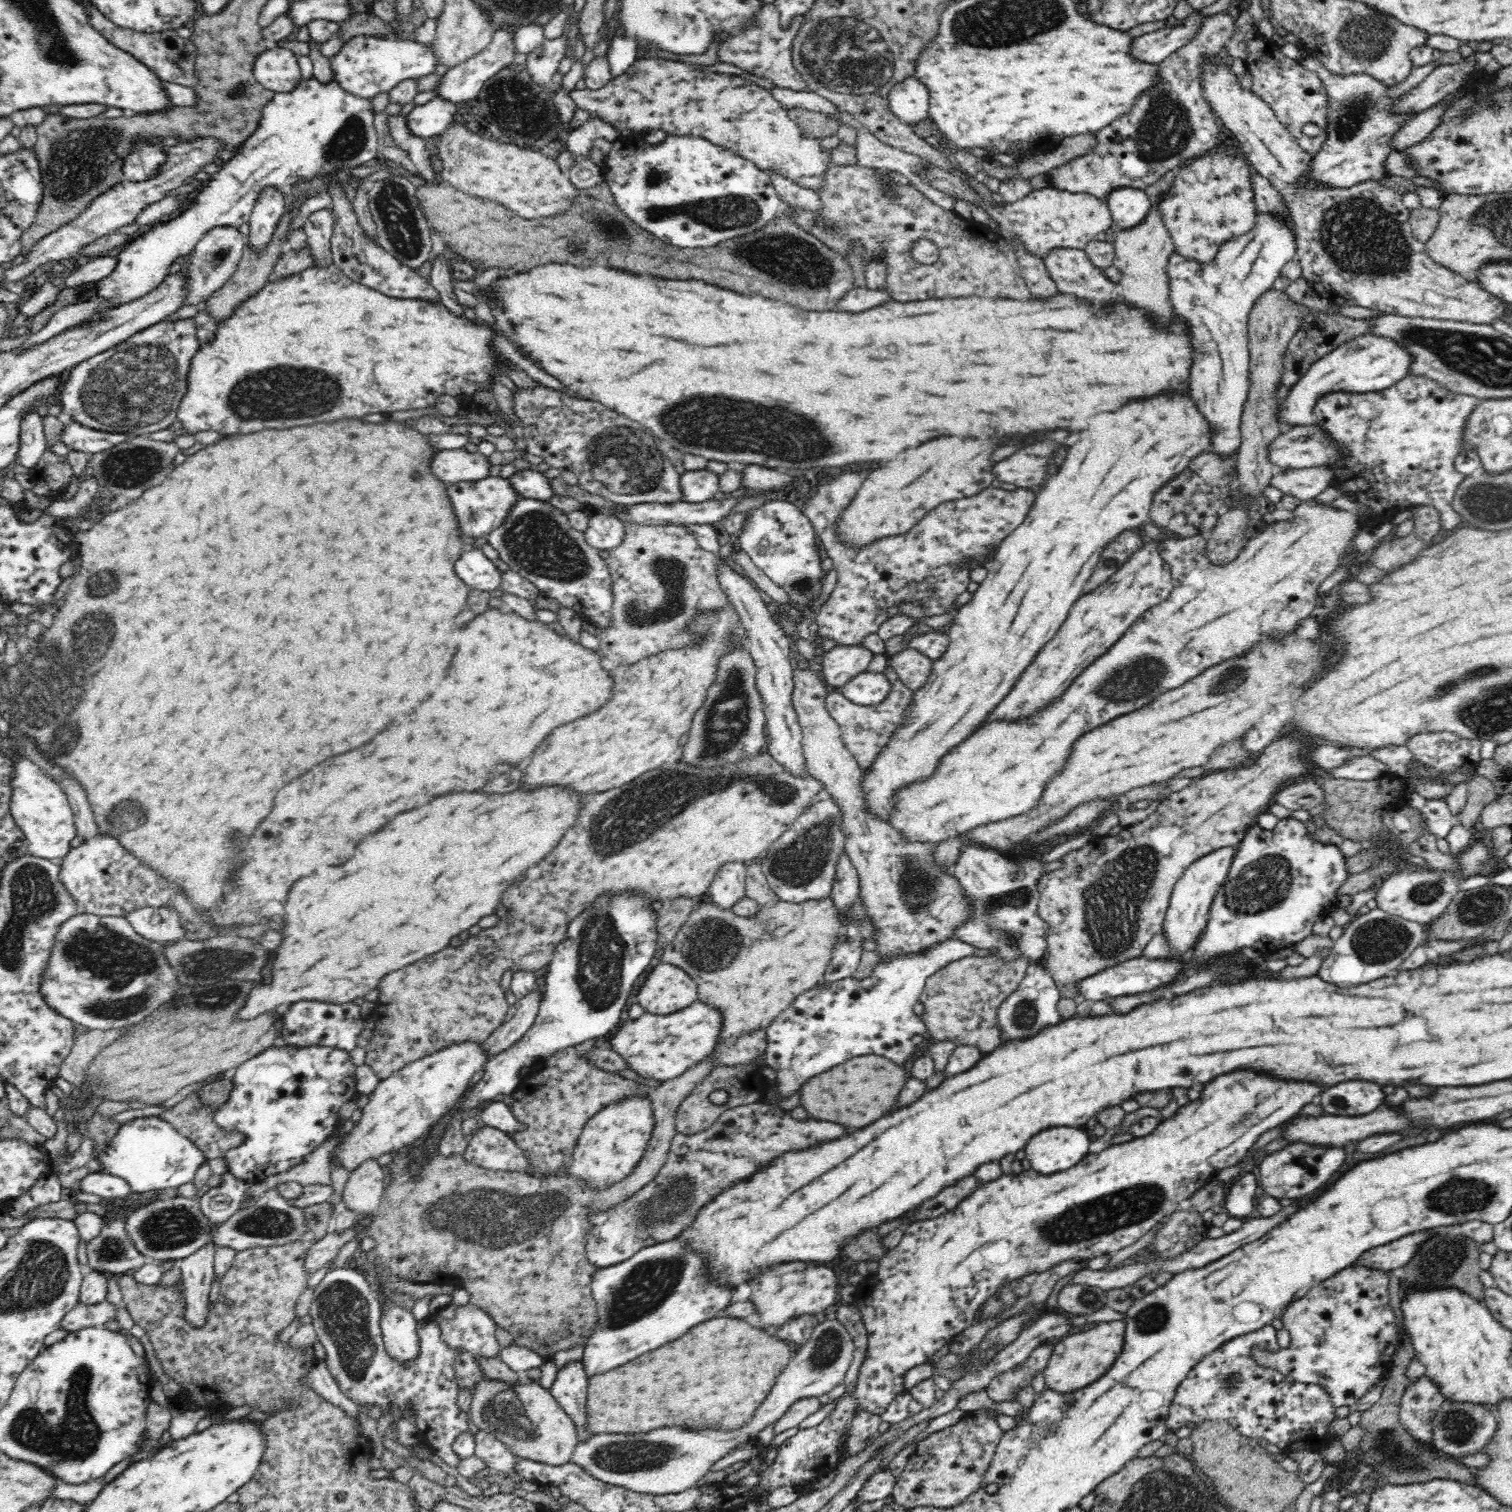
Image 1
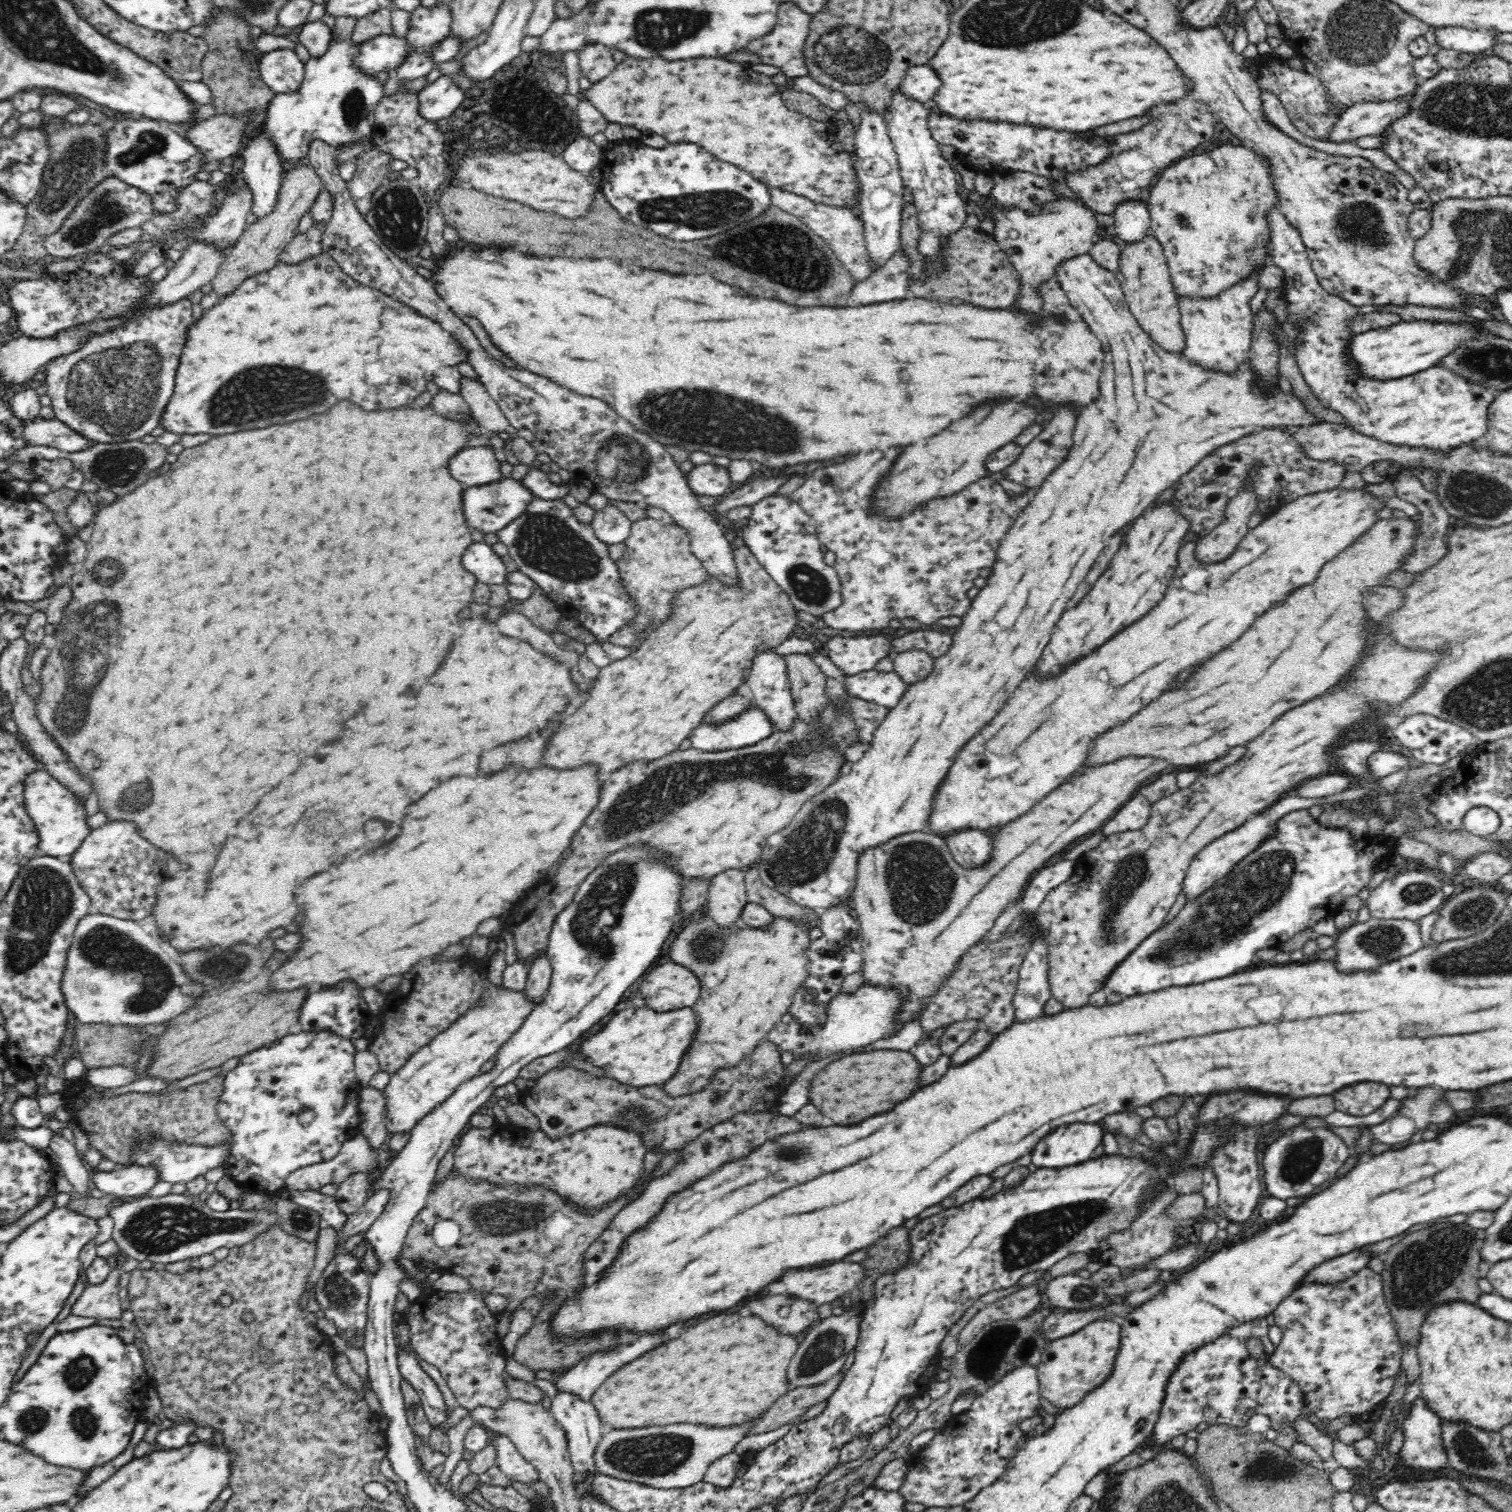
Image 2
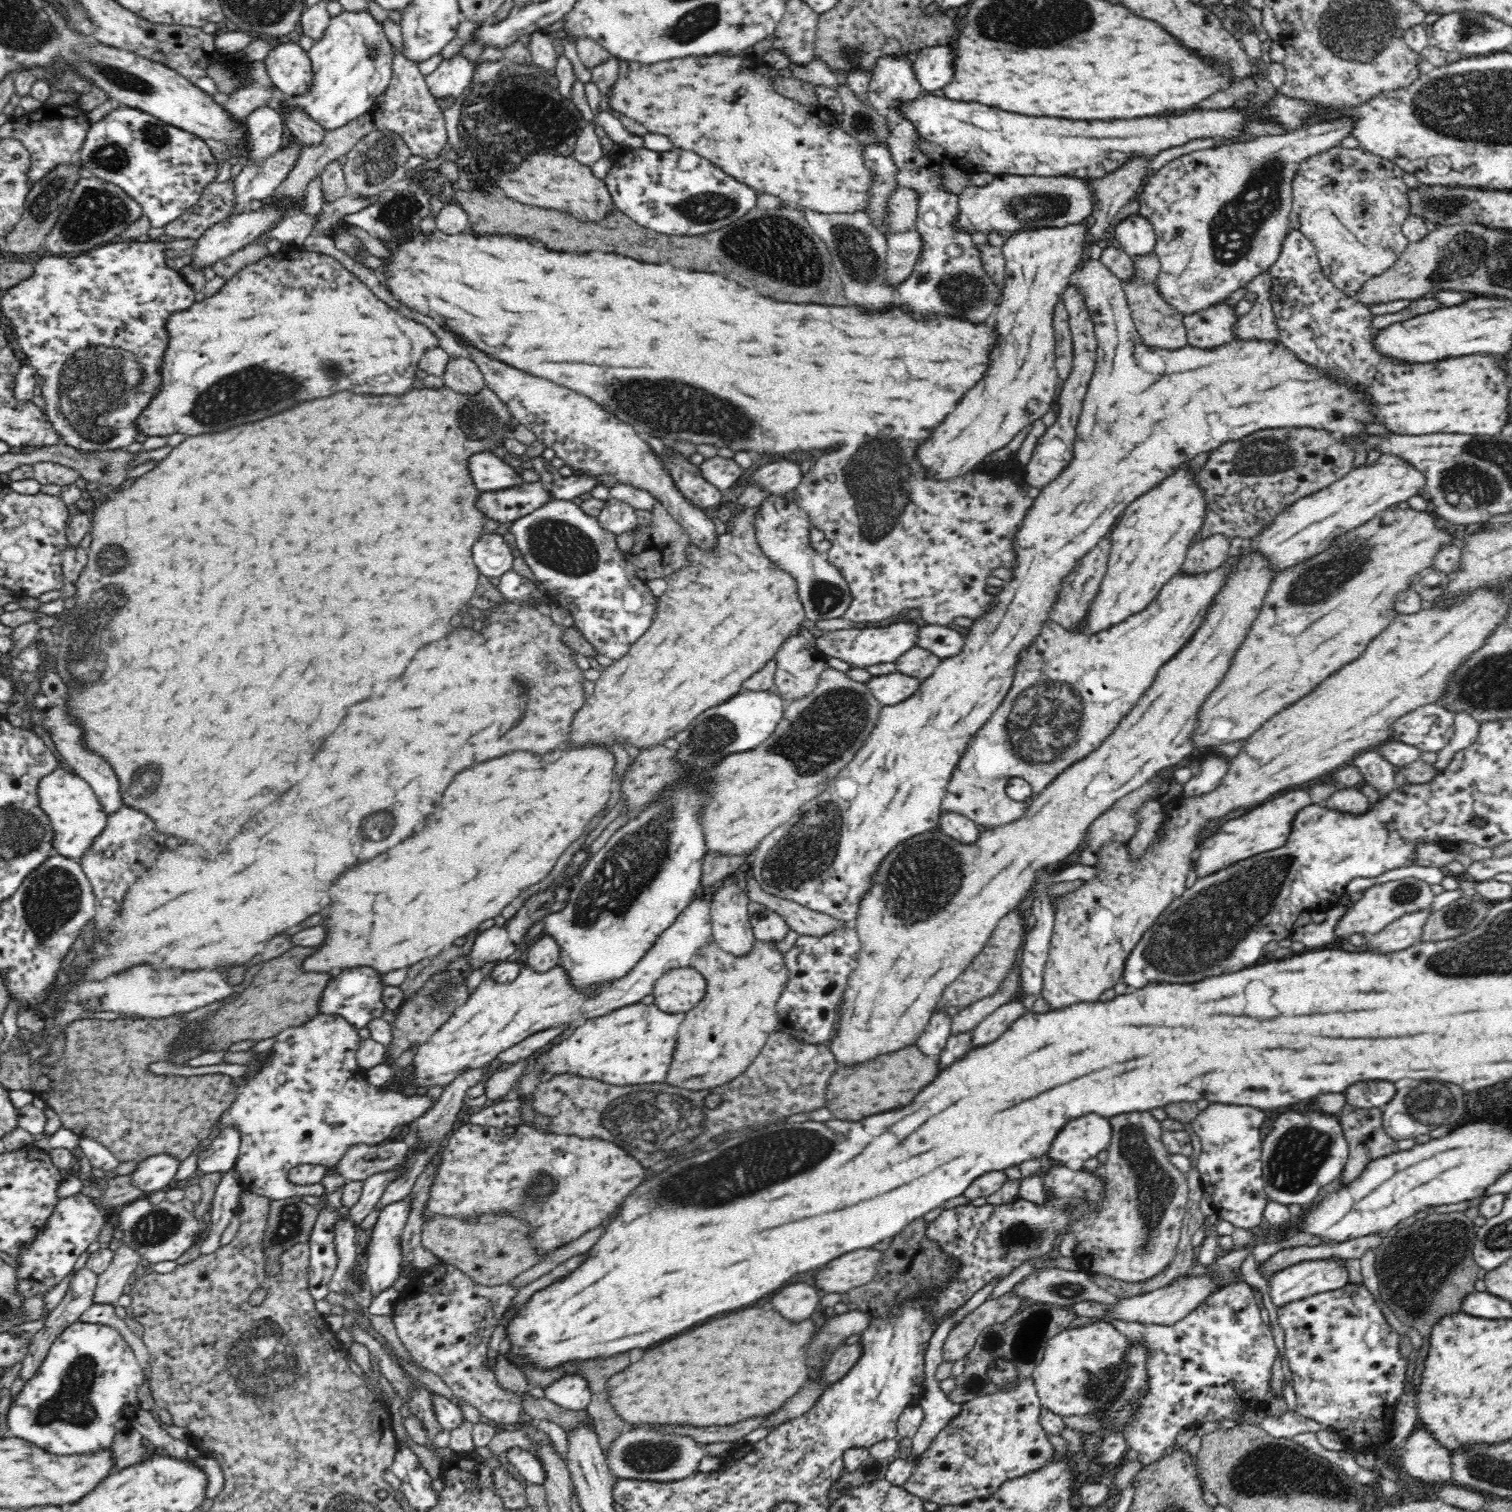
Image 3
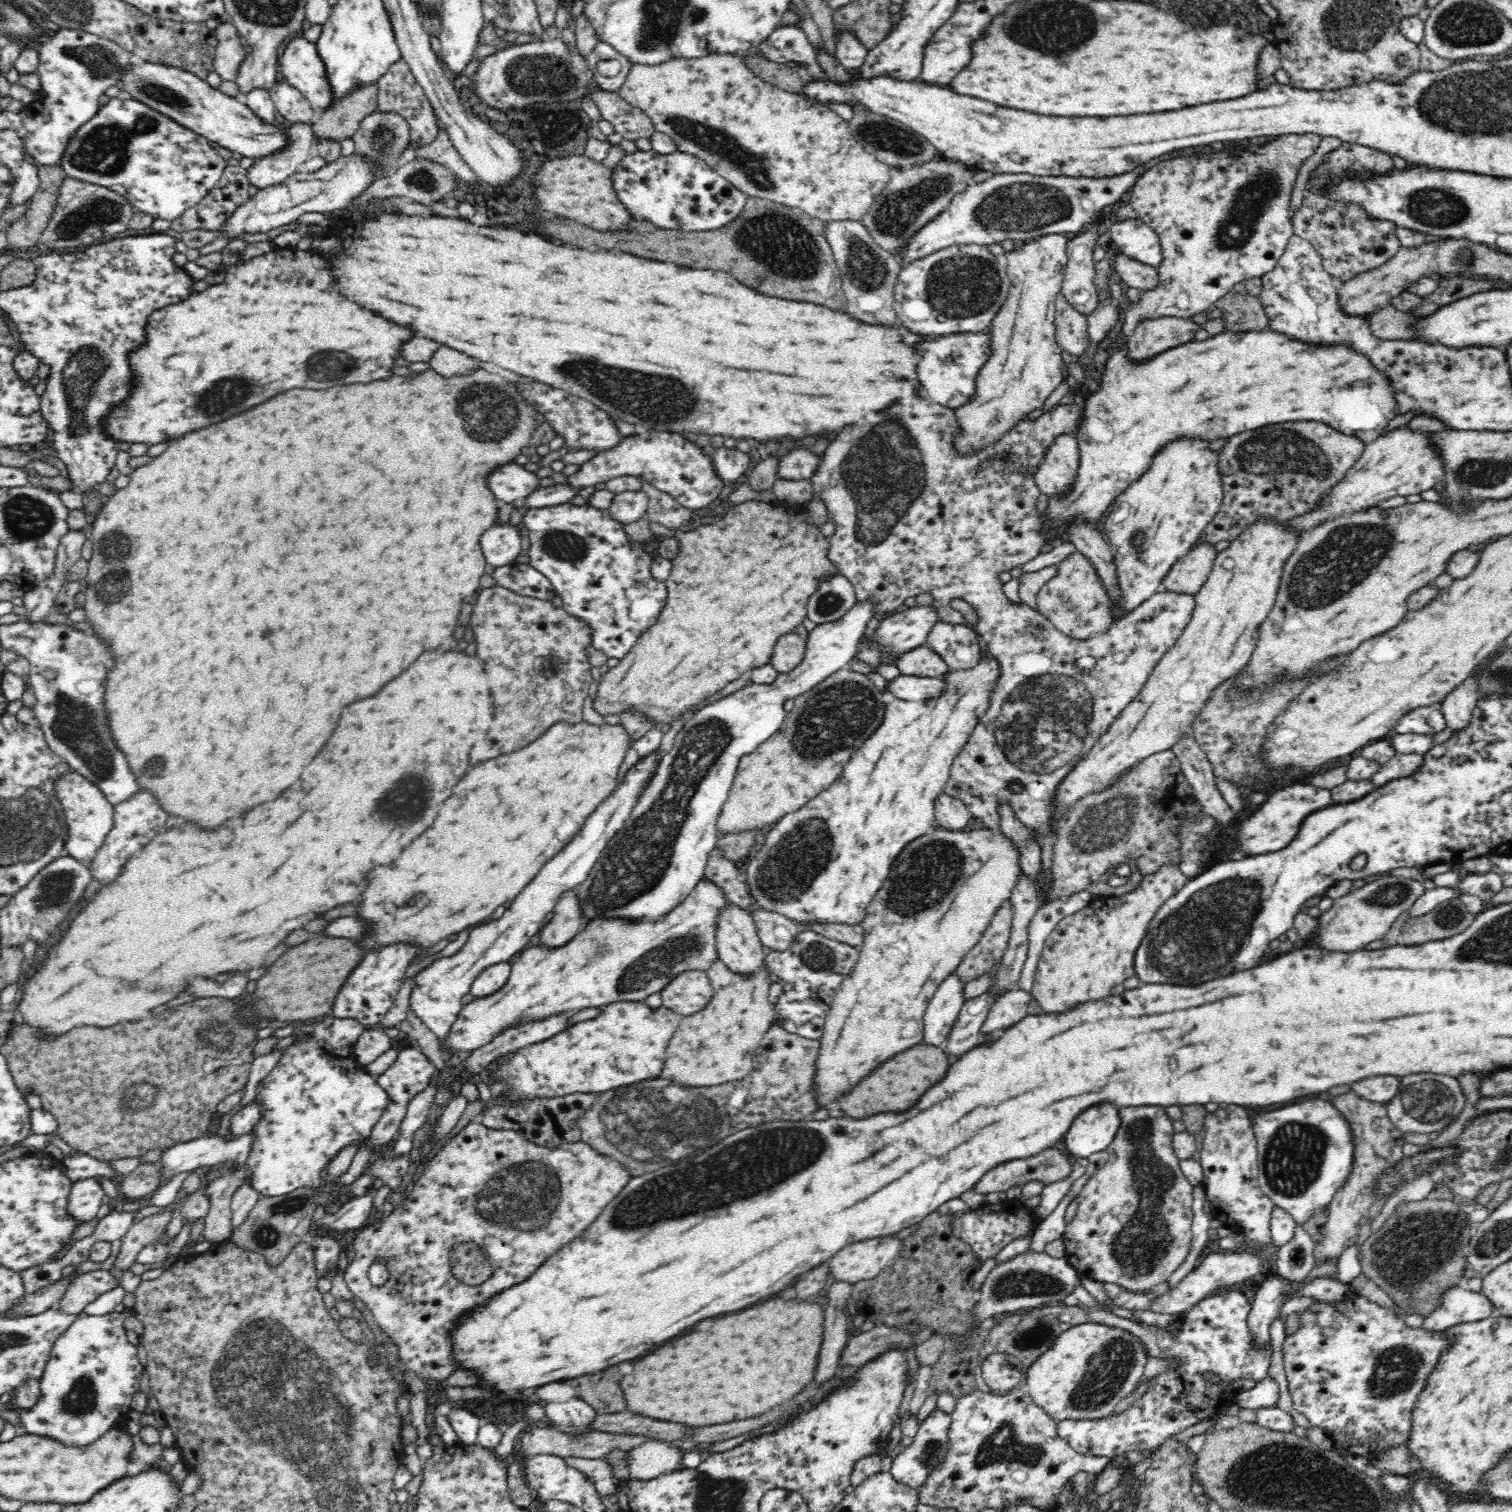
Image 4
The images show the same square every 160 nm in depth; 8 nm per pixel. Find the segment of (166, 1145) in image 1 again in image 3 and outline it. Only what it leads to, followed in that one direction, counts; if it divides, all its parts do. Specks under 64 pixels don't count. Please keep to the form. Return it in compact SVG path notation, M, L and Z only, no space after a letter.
M234 1127L222 1128L208 1148L197 1154L197 1174L229 1171L236 1162L241 1144L240 1133Z

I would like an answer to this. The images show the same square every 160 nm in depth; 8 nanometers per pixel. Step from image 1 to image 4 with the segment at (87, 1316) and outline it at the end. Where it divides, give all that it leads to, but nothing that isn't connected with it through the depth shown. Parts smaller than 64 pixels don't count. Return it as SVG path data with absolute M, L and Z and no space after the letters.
M169 1208L160 1214L151 1215L136 1222L121 1237L122 1243L119 1253L112 1262L111 1268L108 1269L112 1273L112 1277L116 1279L118 1286L120 1286L123 1274L136 1264L138 1253L142 1248L156 1242L162 1228L170 1222L168 1211Z

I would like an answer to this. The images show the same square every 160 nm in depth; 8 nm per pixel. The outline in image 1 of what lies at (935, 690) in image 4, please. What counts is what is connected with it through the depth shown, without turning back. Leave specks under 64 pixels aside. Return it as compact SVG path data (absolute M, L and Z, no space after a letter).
M864 671L844 683L837 694L846 697L851 703L869 707L880 704L890 694L890 681L884 673Z

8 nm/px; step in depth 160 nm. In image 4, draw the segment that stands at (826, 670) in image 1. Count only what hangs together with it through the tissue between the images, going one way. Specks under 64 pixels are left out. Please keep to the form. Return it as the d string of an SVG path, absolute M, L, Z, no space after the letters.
M932 605L903 608L882 620L872 634L864 633L859 642L876 645L881 662L894 663L901 654L924 645L937 622Z

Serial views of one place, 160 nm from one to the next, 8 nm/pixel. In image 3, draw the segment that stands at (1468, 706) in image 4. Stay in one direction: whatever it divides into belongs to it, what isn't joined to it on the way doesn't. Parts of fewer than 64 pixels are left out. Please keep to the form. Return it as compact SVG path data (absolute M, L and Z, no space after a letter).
M1464 712L1454 715L1455 731L1450 742L1440 752L1437 752L1437 761L1433 764L1437 770L1445 769L1450 764L1453 756L1474 744L1479 735L1480 725L1472 716Z

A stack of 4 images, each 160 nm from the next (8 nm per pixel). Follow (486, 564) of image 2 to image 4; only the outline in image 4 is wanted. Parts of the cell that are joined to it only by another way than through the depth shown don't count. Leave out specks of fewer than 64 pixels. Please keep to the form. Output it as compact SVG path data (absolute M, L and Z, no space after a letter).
M495 524L480 538L486 564L498 568L513 563L520 554L520 534L514 526Z

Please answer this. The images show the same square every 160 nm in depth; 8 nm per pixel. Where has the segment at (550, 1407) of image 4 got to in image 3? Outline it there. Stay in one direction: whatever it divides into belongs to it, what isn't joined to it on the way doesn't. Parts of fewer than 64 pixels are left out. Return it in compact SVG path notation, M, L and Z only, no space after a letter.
M565 1375L545 1390L546 1398L572 1411L588 1410L592 1400L589 1380L584 1375Z

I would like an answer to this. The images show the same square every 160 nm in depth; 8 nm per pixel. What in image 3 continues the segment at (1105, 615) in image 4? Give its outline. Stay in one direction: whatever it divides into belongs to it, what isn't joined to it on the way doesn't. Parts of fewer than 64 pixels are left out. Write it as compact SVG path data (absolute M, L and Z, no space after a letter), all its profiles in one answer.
M1104 538L1096 545L1094 552L1086 554L1079 560L1076 568L1063 580L1063 591L1060 591L1057 596L1057 601L1050 613L1050 619L1070 631L1086 616L1086 610L1088 610L1092 598L1100 591L1100 584L1107 571L1110 549L1111 540Z

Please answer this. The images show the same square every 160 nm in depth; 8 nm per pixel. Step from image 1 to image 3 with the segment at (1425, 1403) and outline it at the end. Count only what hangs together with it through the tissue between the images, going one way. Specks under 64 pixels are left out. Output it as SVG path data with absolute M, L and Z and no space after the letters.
M1420 1418L1401 1451L1400 1465L1411 1480L1440 1487L1452 1479L1451 1451L1436 1442Z

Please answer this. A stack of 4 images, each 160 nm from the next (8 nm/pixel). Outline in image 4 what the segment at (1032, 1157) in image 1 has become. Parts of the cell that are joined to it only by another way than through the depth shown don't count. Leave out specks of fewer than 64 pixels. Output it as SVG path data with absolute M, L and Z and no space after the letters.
M1098 1104L1088 1110L1084 1110L1064 1134L1061 1148L1069 1156L1074 1158L1088 1158L1094 1152L1106 1151L1108 1146L1114 1141L1114 1137L1120 1128L1119 1110L1116 1110L1112 1104Z

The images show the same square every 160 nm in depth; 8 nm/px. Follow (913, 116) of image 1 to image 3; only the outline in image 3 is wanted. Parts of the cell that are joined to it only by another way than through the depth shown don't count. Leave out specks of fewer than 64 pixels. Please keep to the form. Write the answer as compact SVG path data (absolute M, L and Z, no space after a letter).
M948 47L923 48L912 60L912 73L926 94L943 89L954 78L954 58Z

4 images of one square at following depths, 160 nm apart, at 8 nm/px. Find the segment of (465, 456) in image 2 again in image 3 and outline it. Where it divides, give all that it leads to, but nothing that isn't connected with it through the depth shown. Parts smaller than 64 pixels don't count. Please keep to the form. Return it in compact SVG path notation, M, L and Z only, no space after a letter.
M490 451L478 452L468 460L468 470L472 472L472 480L478 490L488 492L506 490L516 484L522 484L522 477L510 467L503 458Z

